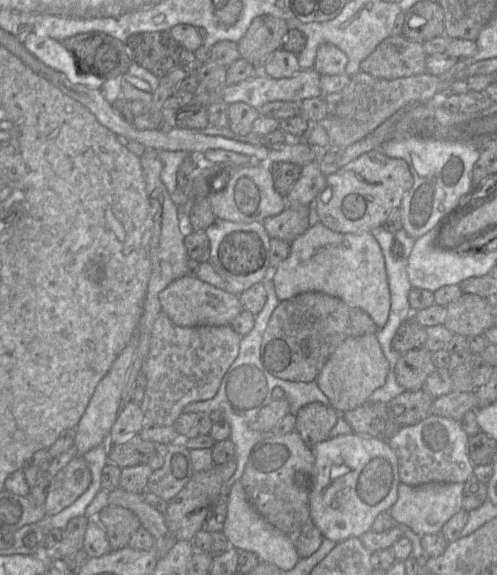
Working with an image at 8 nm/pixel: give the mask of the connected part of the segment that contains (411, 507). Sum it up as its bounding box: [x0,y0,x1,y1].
[390,482,464,535]

